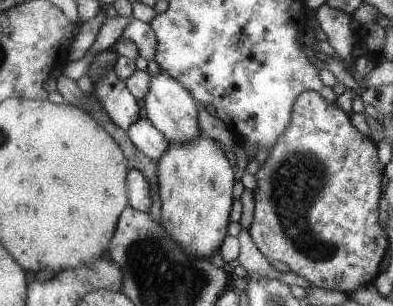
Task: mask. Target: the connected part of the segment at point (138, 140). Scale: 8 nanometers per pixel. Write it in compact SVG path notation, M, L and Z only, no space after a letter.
M147 118L138 119L125 131L129 141L155 165L168 148L168 141Z

